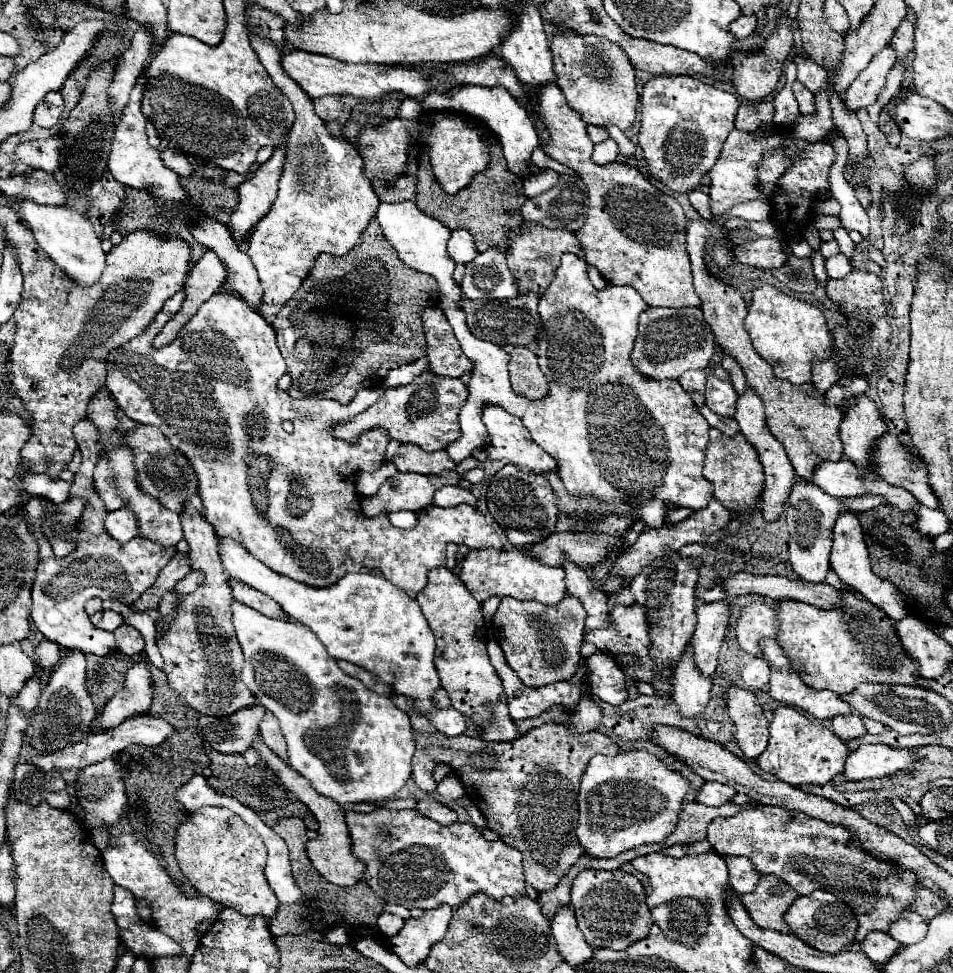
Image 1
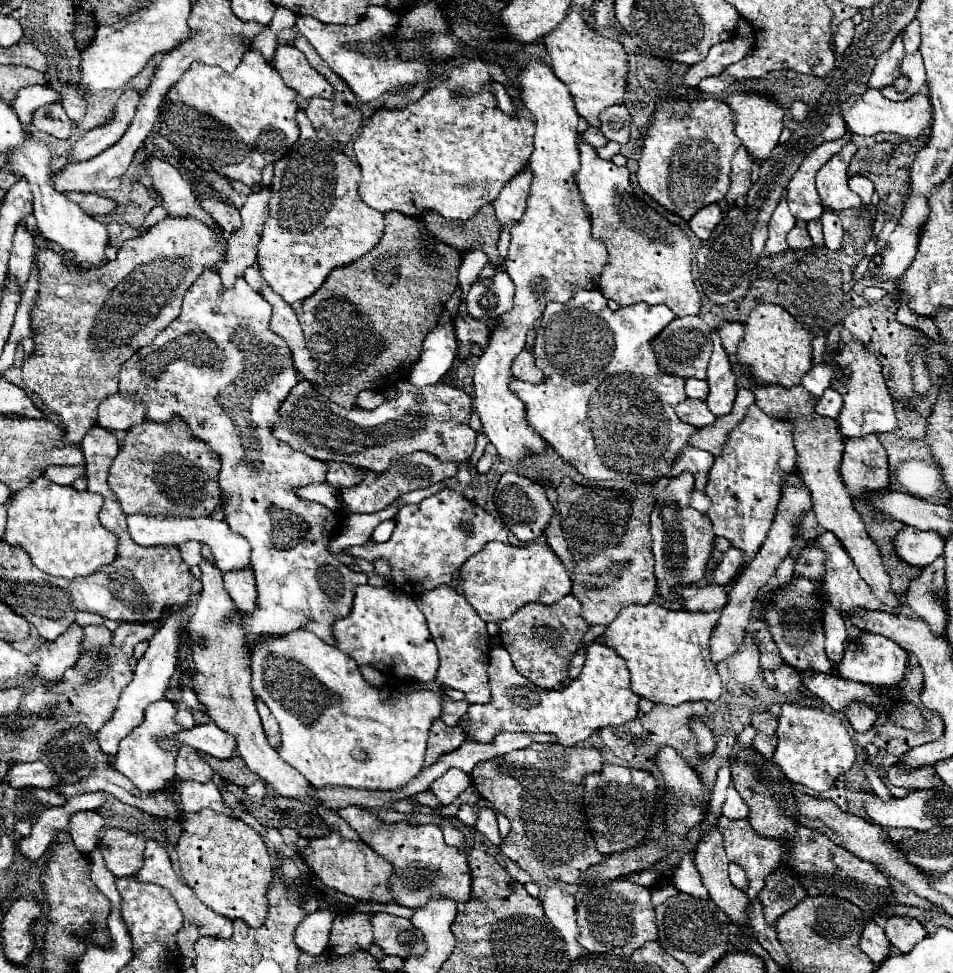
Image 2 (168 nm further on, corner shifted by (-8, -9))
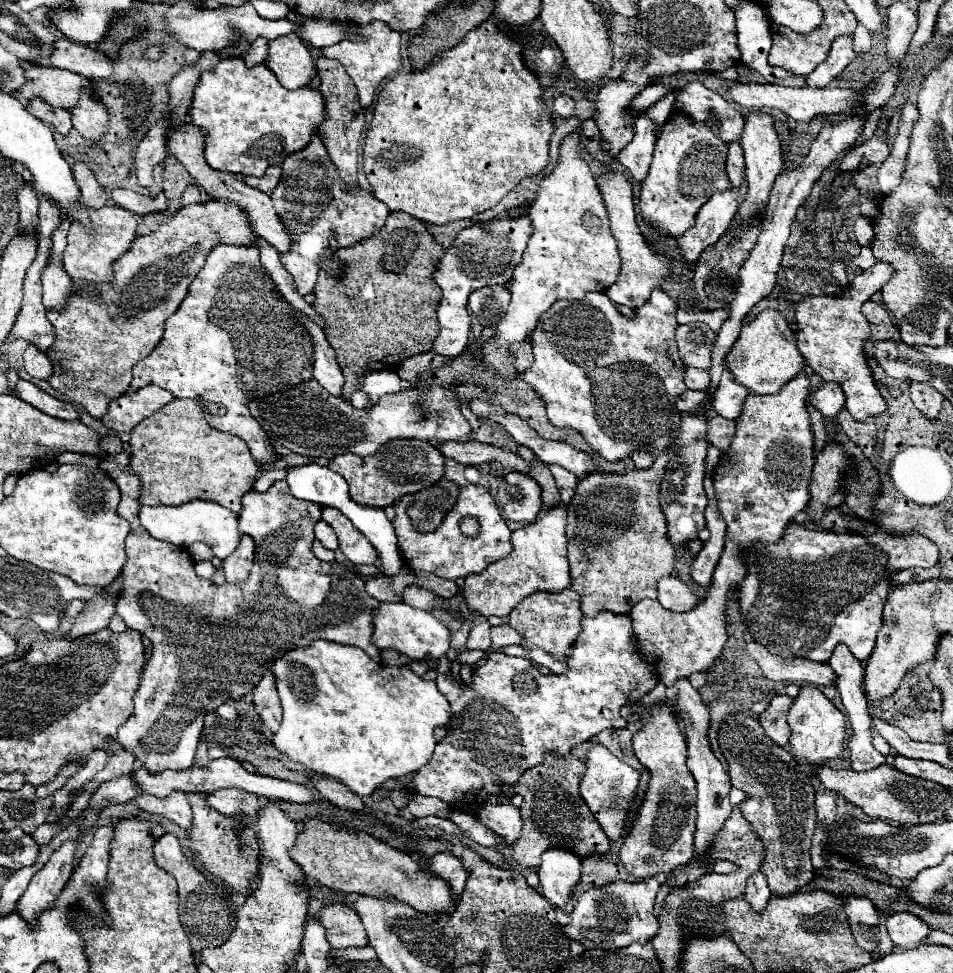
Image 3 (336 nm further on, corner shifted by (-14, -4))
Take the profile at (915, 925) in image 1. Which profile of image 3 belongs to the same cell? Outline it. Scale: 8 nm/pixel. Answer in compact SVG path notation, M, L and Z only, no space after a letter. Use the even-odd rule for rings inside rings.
M910 912L890 914L886 920L886 930L888 930L892 942L902 948L914 948L930 932L928 924L924 924L918 916L910 914Z

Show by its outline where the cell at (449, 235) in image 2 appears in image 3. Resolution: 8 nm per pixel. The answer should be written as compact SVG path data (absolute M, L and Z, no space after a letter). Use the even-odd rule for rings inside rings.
M458 220L458 222L450 222L450 224L444 224L444 226L428 226L428 232L432 234L432 238L440 244L440 246L444 246L444 248L448 248L450 244L452 244L452 238L456 238L456 234L462 230L462 228L468 228L468 226L472 226L474 222L470 222L470 220Z

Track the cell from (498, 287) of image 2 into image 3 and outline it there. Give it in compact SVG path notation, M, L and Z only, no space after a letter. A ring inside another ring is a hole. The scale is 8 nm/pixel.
M486 286L470 294L468 308L482 326L496 326L506 314L510 304L510 292L504 286Z

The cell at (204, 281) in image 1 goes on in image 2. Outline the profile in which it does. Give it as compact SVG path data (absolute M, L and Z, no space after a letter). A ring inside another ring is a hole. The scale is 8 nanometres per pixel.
M264 187L258 193L248 194L240 213L242 227L226 239L224 263L218 267L218 275L222 277L222 291L234 287L238 277L244 277L244 271L256 263L254 251L258 251L260 235L264 223L268 221L268 203L270 203L272 187Z

